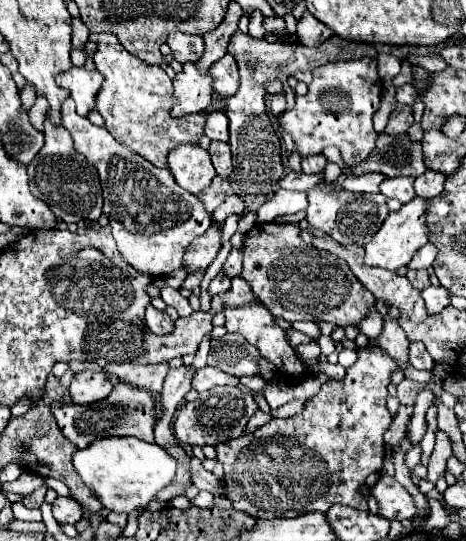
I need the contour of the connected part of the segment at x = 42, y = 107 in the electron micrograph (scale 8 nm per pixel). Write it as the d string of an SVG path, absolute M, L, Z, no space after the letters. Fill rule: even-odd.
M38 96L36 98L36 104L30 108L28 116L30 116L30 122L32 126L36 126L38 132L44 130L44 120L46 120L46 110L48 110L48 100L44 96Z

